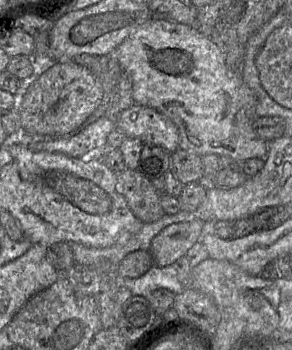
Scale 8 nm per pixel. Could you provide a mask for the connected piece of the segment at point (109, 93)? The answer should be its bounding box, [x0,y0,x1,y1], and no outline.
[51,53,135,138]

